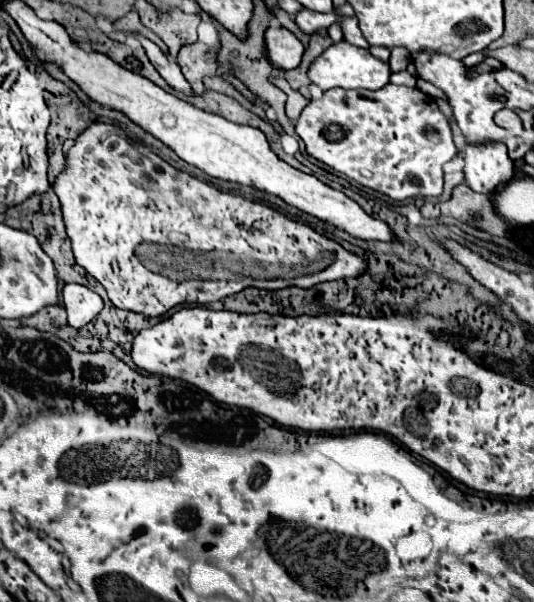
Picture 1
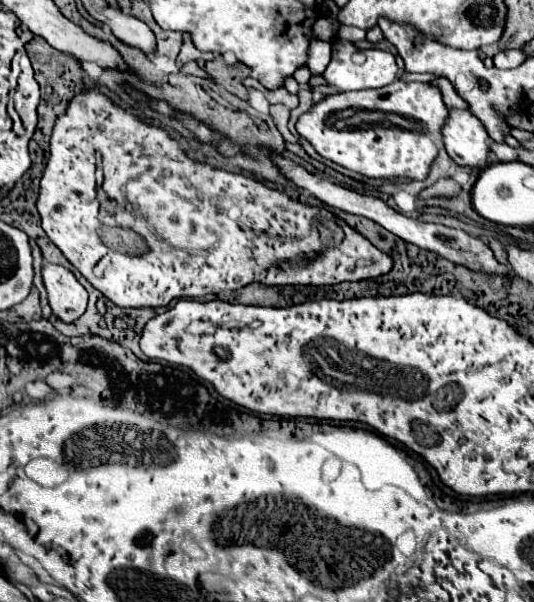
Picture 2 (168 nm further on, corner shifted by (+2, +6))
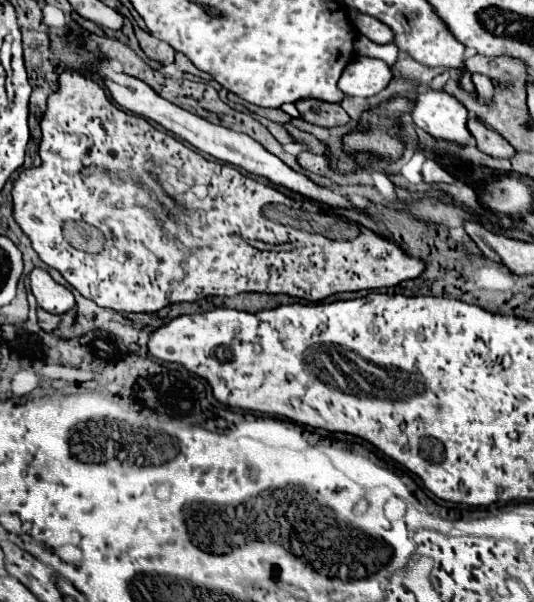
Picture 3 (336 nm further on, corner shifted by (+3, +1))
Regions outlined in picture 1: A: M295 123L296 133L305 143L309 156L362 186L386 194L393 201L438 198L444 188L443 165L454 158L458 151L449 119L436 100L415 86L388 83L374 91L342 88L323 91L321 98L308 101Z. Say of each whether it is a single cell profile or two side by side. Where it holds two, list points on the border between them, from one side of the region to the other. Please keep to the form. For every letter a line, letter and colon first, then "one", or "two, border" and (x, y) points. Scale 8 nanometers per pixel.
A: one

